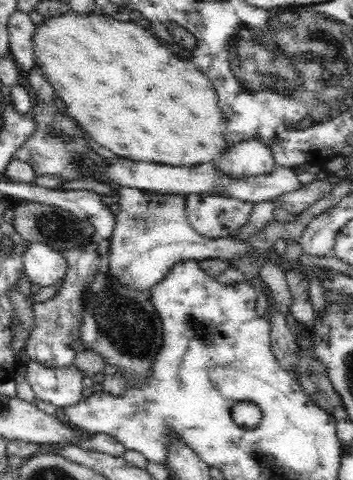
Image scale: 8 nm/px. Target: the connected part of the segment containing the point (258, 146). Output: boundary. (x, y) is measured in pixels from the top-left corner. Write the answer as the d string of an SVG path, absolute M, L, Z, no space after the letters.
M248 138L234 144L215 167L227 171L233 177L266 175L276 165L273 150L263 139Z

